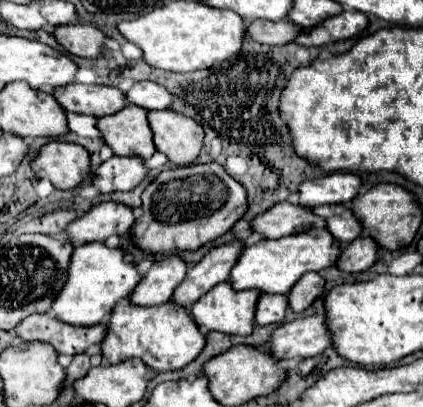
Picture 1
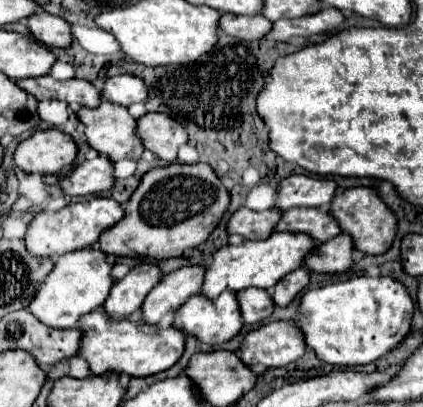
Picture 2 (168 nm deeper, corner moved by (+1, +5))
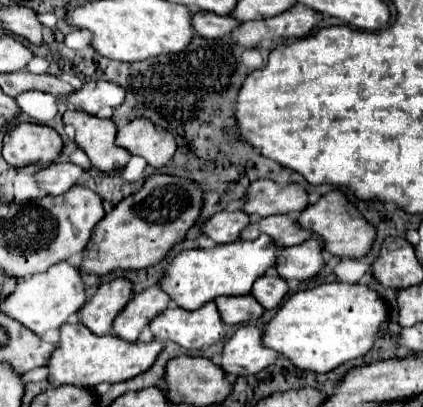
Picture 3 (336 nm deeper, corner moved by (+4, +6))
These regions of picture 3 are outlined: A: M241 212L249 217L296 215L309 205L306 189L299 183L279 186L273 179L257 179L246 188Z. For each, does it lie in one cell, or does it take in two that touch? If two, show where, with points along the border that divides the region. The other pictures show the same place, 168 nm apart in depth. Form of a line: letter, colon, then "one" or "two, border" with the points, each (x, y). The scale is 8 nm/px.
A: one

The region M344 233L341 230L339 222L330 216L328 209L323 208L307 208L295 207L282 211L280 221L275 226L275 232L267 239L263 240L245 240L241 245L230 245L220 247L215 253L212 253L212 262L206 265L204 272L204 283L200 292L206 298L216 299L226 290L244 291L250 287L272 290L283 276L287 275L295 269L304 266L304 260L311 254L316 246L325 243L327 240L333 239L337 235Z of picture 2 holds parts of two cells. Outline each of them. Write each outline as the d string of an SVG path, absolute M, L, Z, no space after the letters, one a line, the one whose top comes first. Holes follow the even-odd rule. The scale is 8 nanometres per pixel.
M295 207L282 211L275 232L298 232L309 235L316 244L325 243L344 233L328 209Z
M273 232L263 240L245 240L241 245L220 247L212 253L212 262L206 265L204 283L200 292L206 298L216 299L226 290L244 291L250 287L272 290L283 276L304 266L304 260L317 244L309 235L298 232Z

